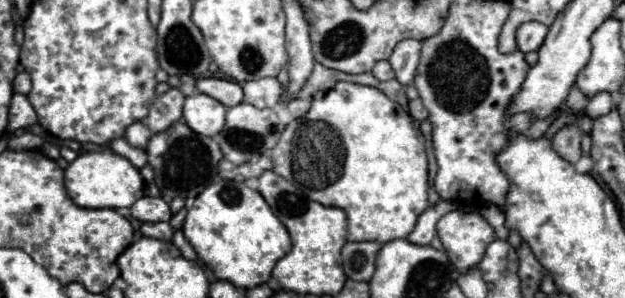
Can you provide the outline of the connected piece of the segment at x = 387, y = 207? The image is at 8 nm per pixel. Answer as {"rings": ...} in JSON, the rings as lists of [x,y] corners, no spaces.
{"rings":[[[339,82],[333,90],[315,98],[303,118],[293,120],[271,150],[273,170],[299,186],[311,200],[337,206],[347,214],[347,240],[377,240],[381,244],[407,238],[427,204],[427,154],[415,120],[385,92],[373,86]]]}

